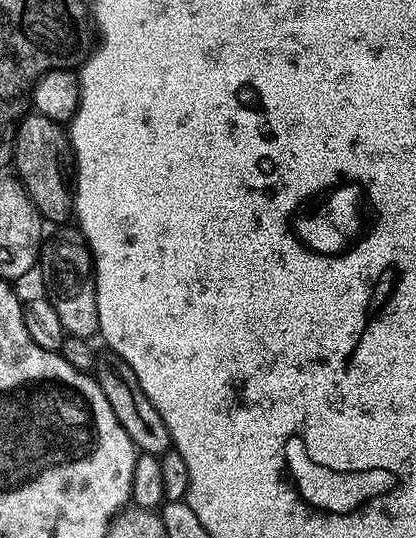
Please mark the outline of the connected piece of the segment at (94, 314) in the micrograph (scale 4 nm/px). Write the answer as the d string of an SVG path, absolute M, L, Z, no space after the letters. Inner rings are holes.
M78 234L58 236L49 244L50 241L40 252L40 268L46 271L45 295L56 308L56 314L59 315L61 325L64 326L67 335L91 339L99 333L99 312L96 310L96 286L94 285L94 257L90 255L85 239Z

